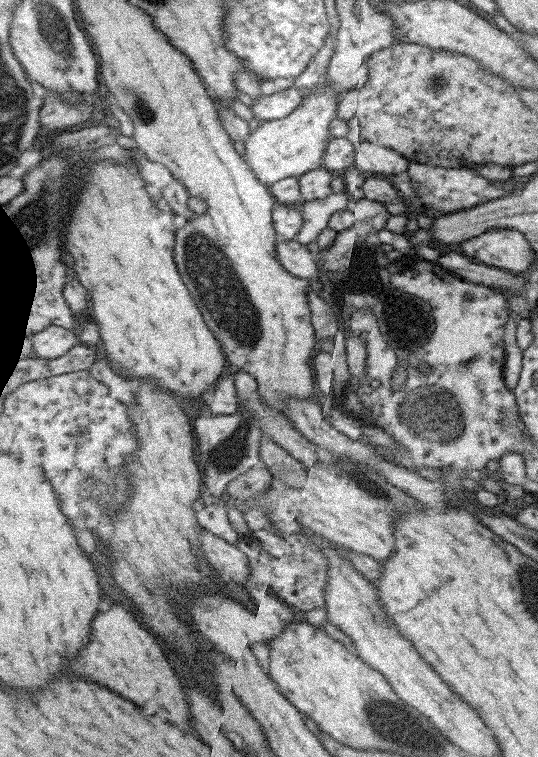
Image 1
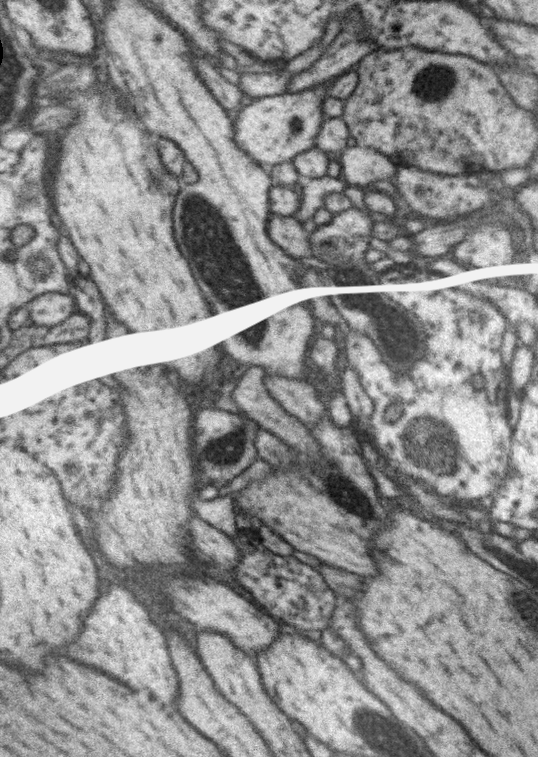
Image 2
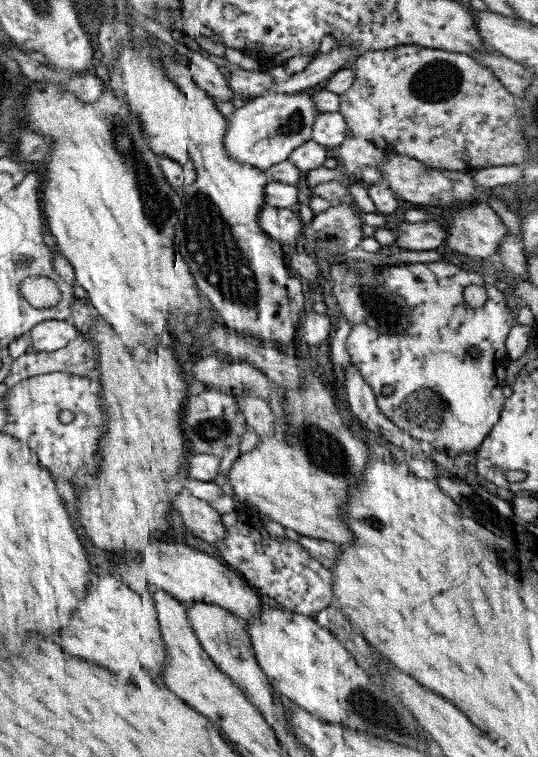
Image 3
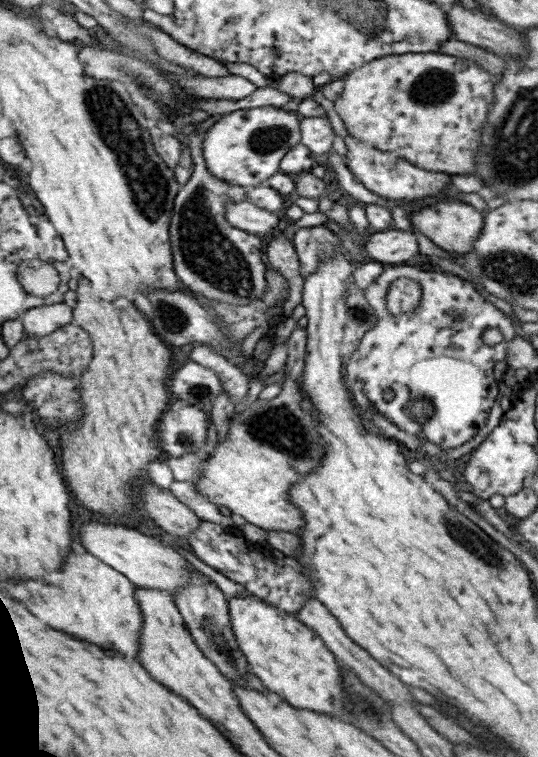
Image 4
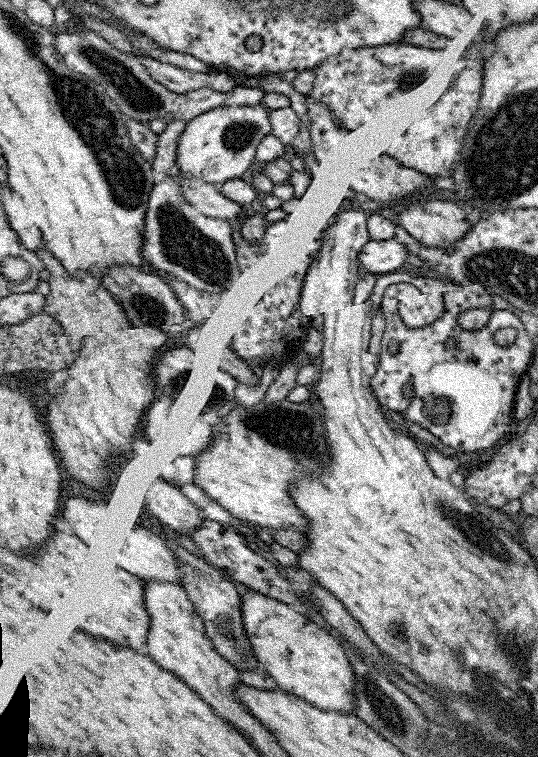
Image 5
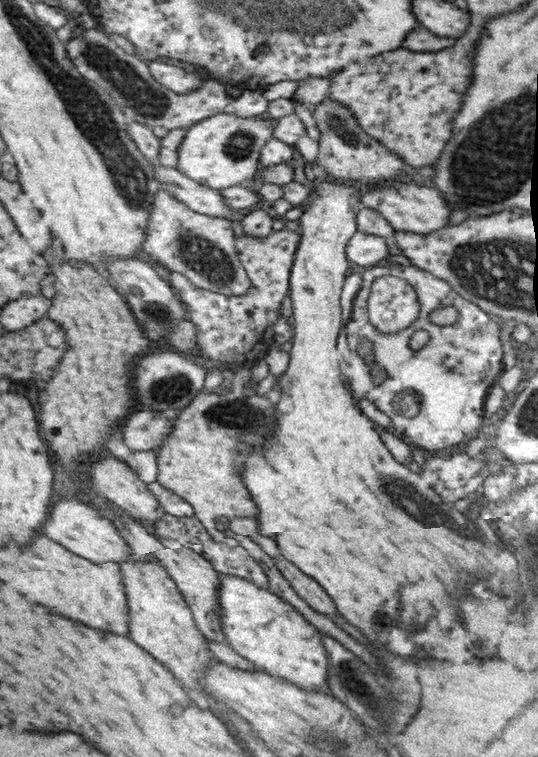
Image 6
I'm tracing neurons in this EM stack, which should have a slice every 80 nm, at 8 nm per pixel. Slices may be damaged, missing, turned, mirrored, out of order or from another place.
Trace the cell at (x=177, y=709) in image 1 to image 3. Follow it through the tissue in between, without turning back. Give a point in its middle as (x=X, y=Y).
(x=113, y=627)

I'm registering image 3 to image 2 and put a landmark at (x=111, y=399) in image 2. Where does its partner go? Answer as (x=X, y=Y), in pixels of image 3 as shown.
(x=107, y=395)

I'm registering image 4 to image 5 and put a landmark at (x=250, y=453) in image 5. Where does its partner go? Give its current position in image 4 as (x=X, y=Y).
(x=230, y=448)

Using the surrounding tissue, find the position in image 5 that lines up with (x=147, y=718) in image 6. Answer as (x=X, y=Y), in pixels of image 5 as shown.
(x=155, y=723)

